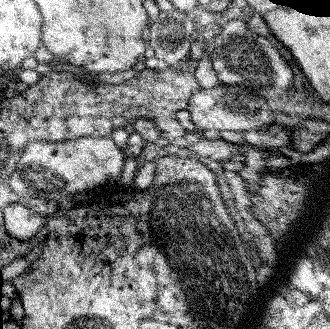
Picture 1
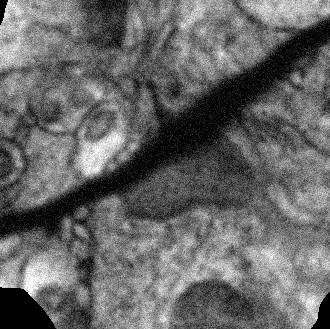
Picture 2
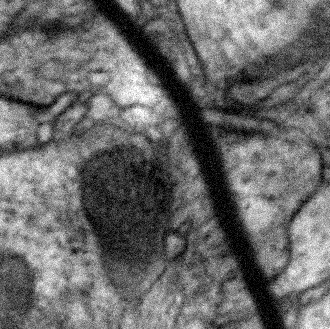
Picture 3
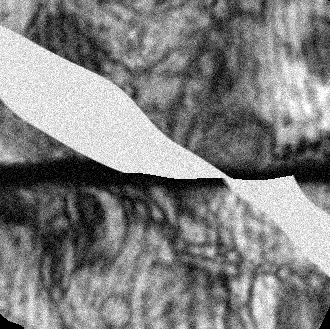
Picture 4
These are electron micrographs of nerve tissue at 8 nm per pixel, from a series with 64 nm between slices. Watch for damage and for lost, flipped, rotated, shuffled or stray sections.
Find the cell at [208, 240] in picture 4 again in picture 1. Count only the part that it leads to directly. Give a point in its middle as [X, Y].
[217, 151]

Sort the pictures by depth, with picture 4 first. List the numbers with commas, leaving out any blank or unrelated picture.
4, 2, 3, 1

